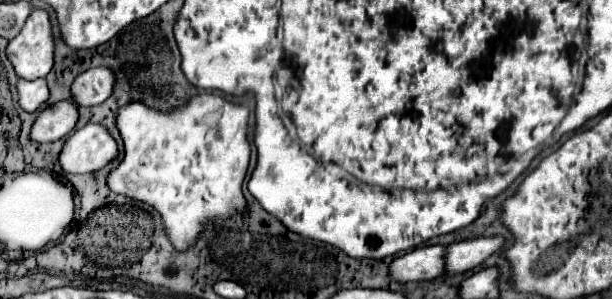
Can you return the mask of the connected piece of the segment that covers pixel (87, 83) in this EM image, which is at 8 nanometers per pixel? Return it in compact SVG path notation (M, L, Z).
M107 67L89 69L89 71L81 73L79 77L75 77L75 81L71 83L73 103L77 107L99 105L111 95L113 83L115 83L115 75L111 69L107 69Z

